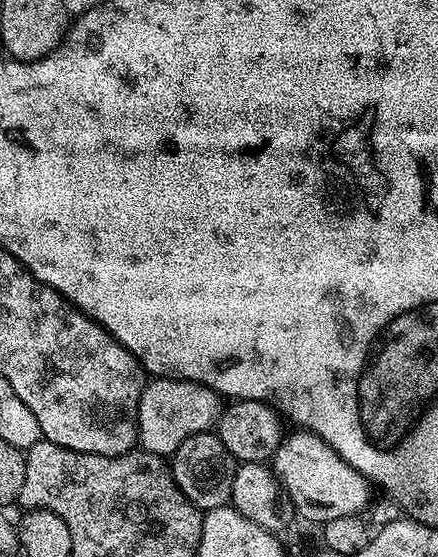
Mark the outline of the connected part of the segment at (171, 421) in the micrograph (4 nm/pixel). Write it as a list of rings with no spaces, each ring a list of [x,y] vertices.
[[[156,377],[145,386],[140,404],[138,405],[138,443],[143,450],[154,453],[161,457],[171,457],[186,441],[186,437],[197,435],[203,431],[212,431],[215,428],[222,410],[221,396],[211,391],[206,385],[192,383],[189,379],[166,379]]]

